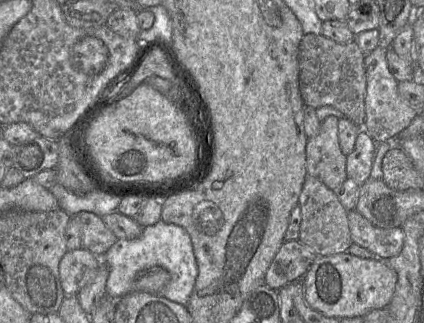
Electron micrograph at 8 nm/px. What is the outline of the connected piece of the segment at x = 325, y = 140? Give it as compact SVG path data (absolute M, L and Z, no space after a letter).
M328 116L320 123L316 136L306 144L306 167L310 176L316 177L335 190L348 177L346 172L347 155L340 147L336 116Z

